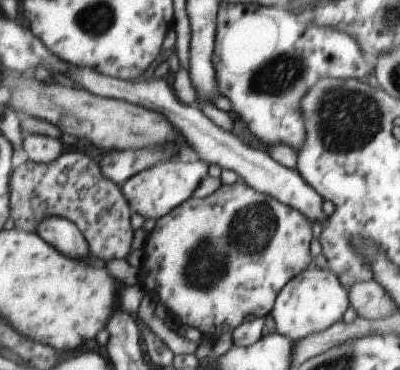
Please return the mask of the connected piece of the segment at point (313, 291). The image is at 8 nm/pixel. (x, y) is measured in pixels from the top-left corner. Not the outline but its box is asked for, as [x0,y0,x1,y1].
[271,265,351,342]

